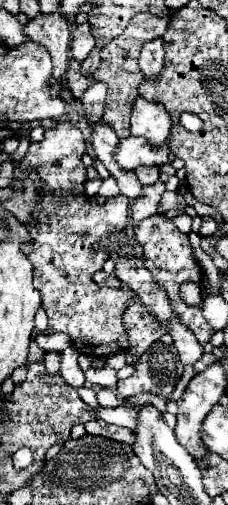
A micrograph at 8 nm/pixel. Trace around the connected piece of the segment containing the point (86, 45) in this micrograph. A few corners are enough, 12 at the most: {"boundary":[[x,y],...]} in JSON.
{"boundary":[[76,25],[70,41],[70,55],[84,61],[94,49],[90,25]]}

